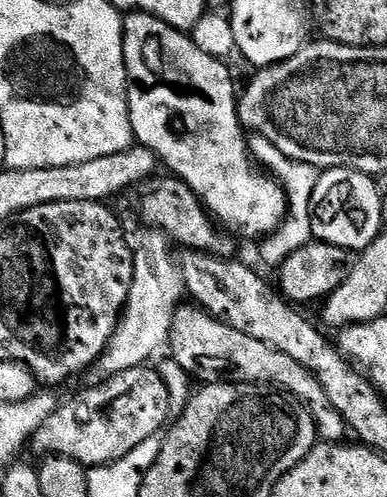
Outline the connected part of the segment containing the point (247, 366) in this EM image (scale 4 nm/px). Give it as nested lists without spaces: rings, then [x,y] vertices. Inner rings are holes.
[[[178,306],[174,313],[168,339],[168,350],[171,357],[176,360],[188,374],[201,385],[210,383],[259,383],[266,387],[284,391],[286,395],[293,396],[311,413],[317,426],[317,438],[322,443],[341,443],[347,435],[347,424],[331,405],[331,397],[323,393],[323,385],[315,376],[295,357],[287,357],[287,353],[279,353],[271,345],[263,341],[255,341],[255,337],[247,337],[247,333],[239,333],[239,329],[228,327],[220,319],[213,318],[208,311],[200,306]]]

